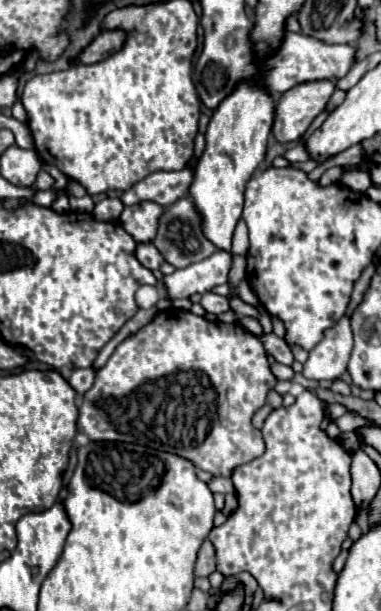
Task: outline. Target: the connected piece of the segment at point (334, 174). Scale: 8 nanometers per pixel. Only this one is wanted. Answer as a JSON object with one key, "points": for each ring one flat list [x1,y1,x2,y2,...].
{"points":[[335,166,335,168,329,168,321,178,319,178,319,186,329,186,329,184,339,184,341,182,341,176,343,176,343,168,341,166]]}

